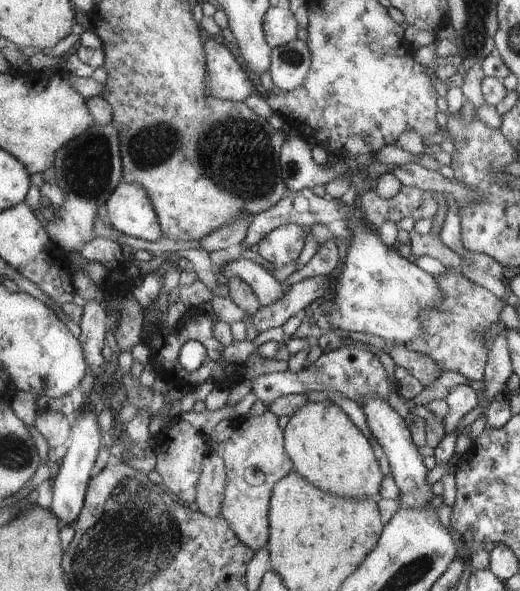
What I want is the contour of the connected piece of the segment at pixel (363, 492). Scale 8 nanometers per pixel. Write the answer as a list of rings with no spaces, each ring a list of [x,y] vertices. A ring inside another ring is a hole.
[[[308,401],[290,417],[284,428],[283,442],[287,454],[294,460],[294,470],[310,484],[320,487],[320,490],[348,498],[374,498],[380,492],[380,485],[383,484],[384,478],[378,468],[378,460],[374,458],[374,450],[368,438],[356,428],[354,420],[338,405]]]

